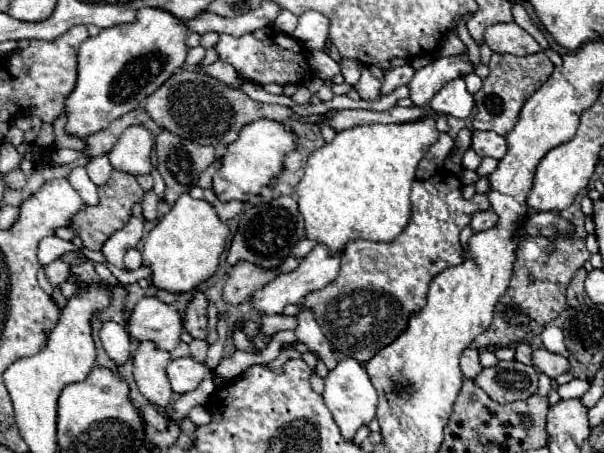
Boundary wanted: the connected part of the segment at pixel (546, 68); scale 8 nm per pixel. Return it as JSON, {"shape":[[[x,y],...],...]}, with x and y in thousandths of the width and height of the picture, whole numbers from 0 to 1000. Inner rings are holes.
{"shape":[[[891,115],[868,128],[848,119],[815,119],[808,146],[811,163],[801,177],[801,190],[785,208],[788,256],[781,278],[785,287],[811,287],[834,300],[854,274],[864,230],[911,172],[911,163],[917,159],[917,141],[901,115]]]}

